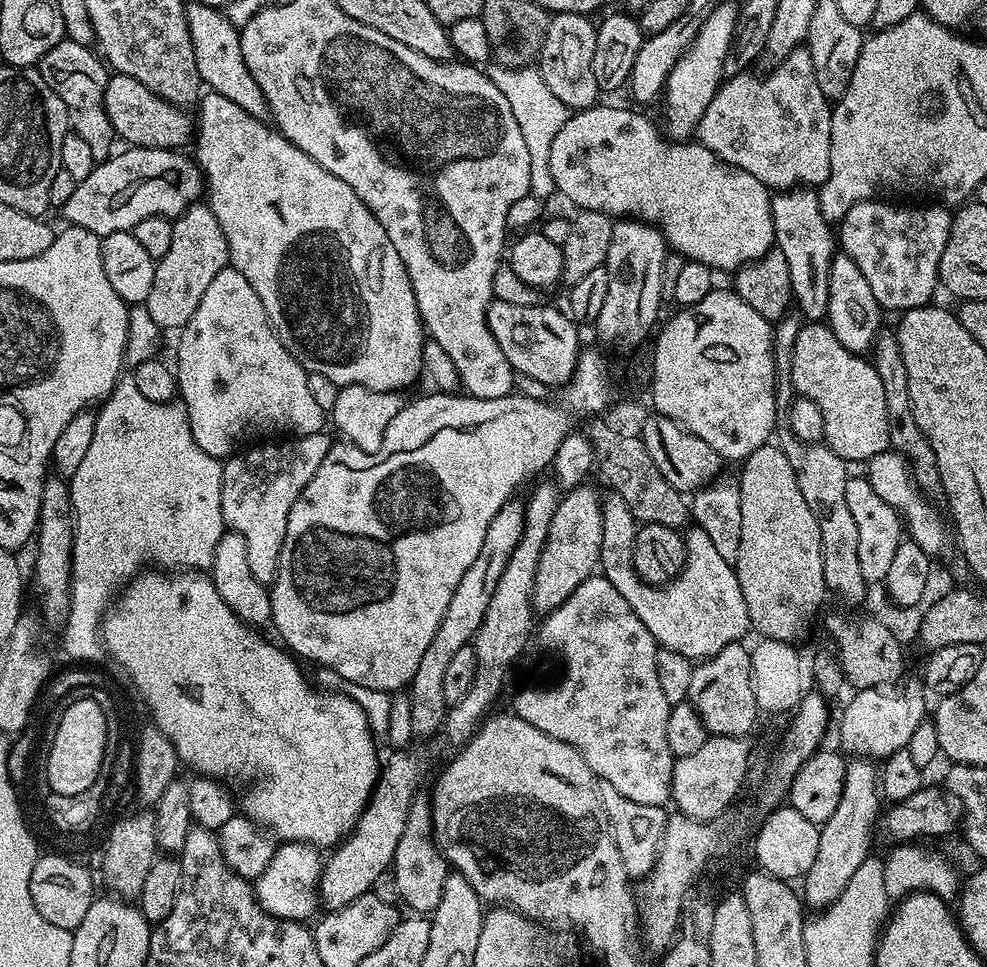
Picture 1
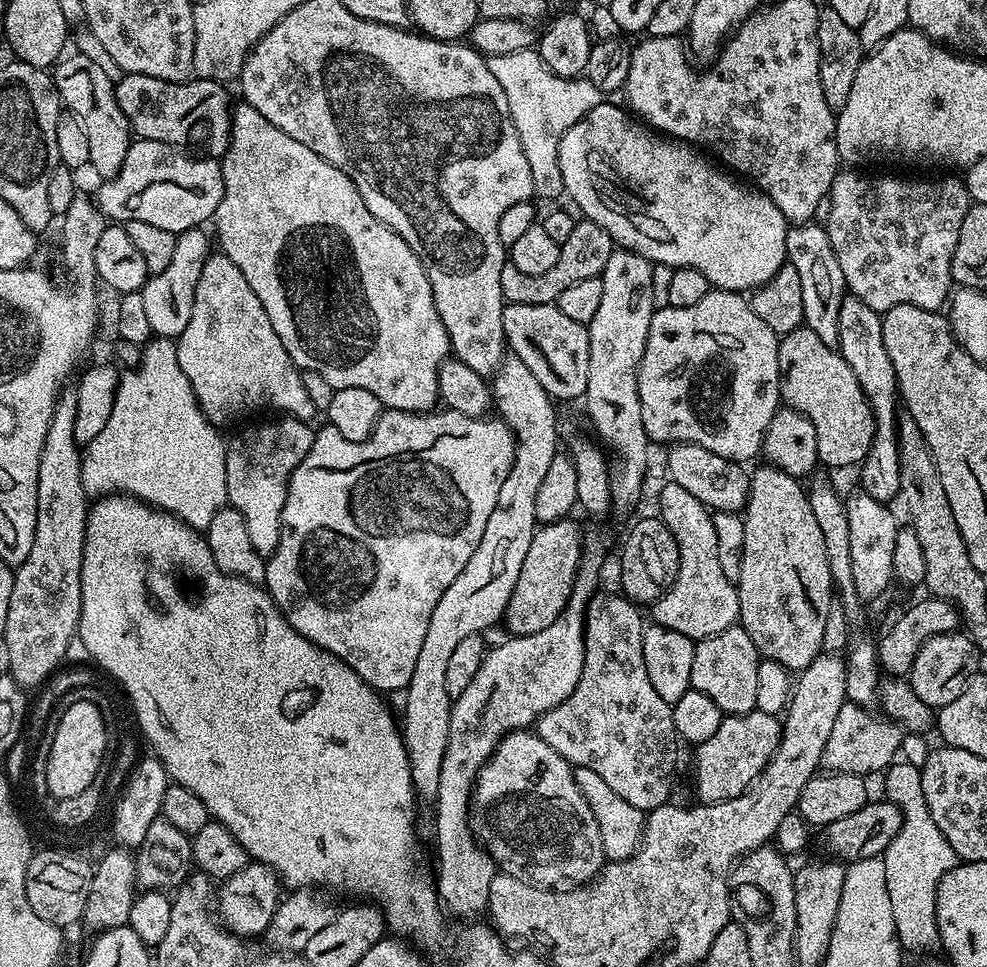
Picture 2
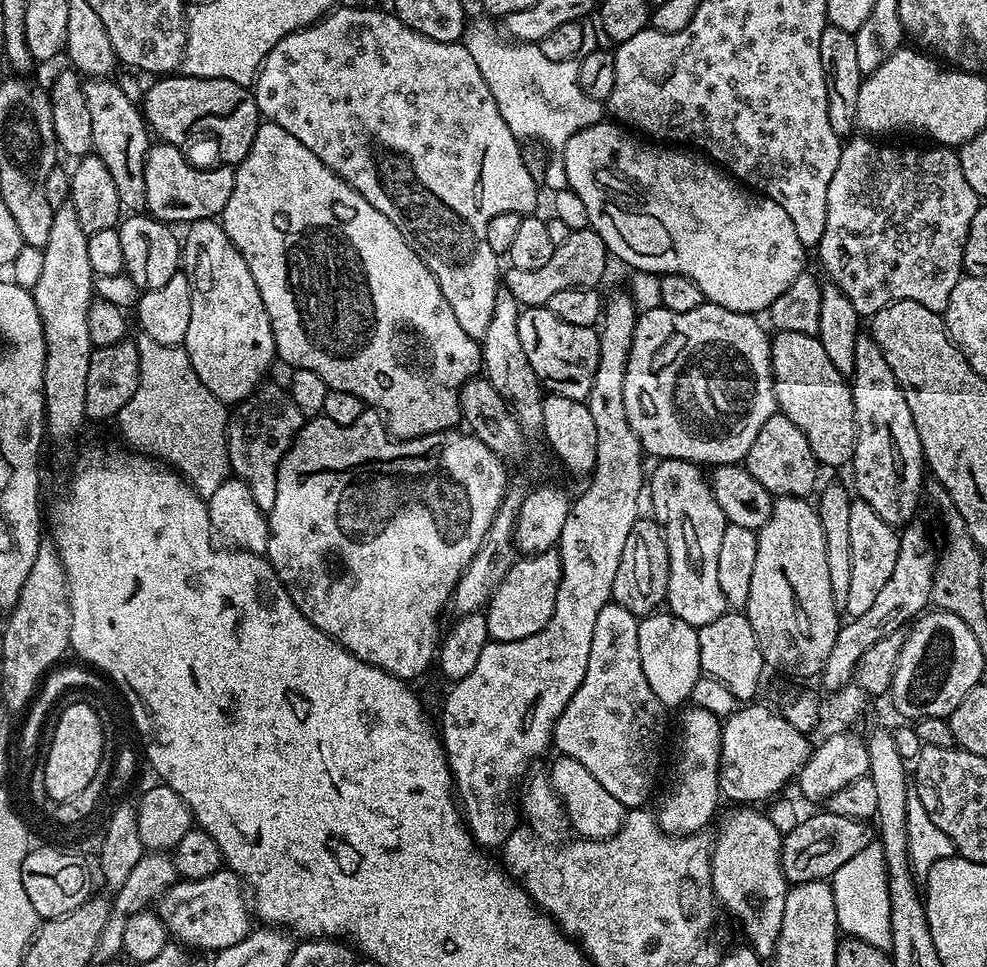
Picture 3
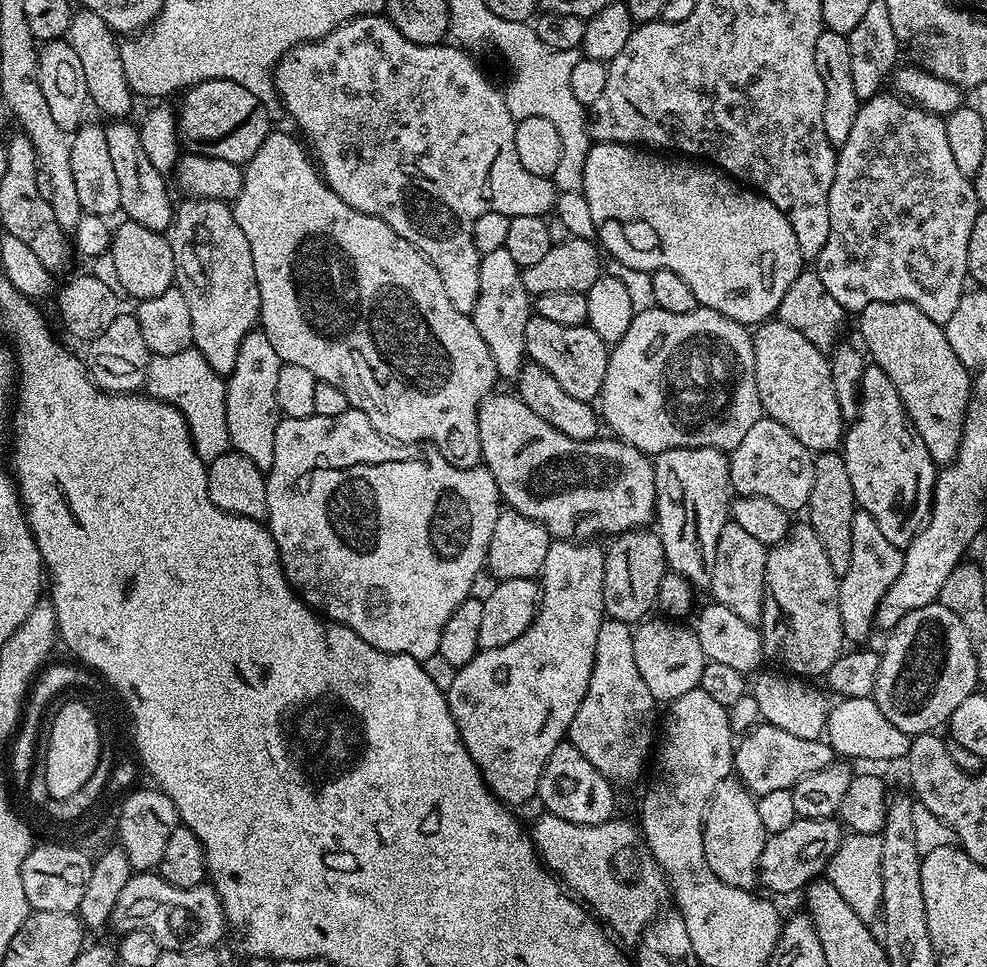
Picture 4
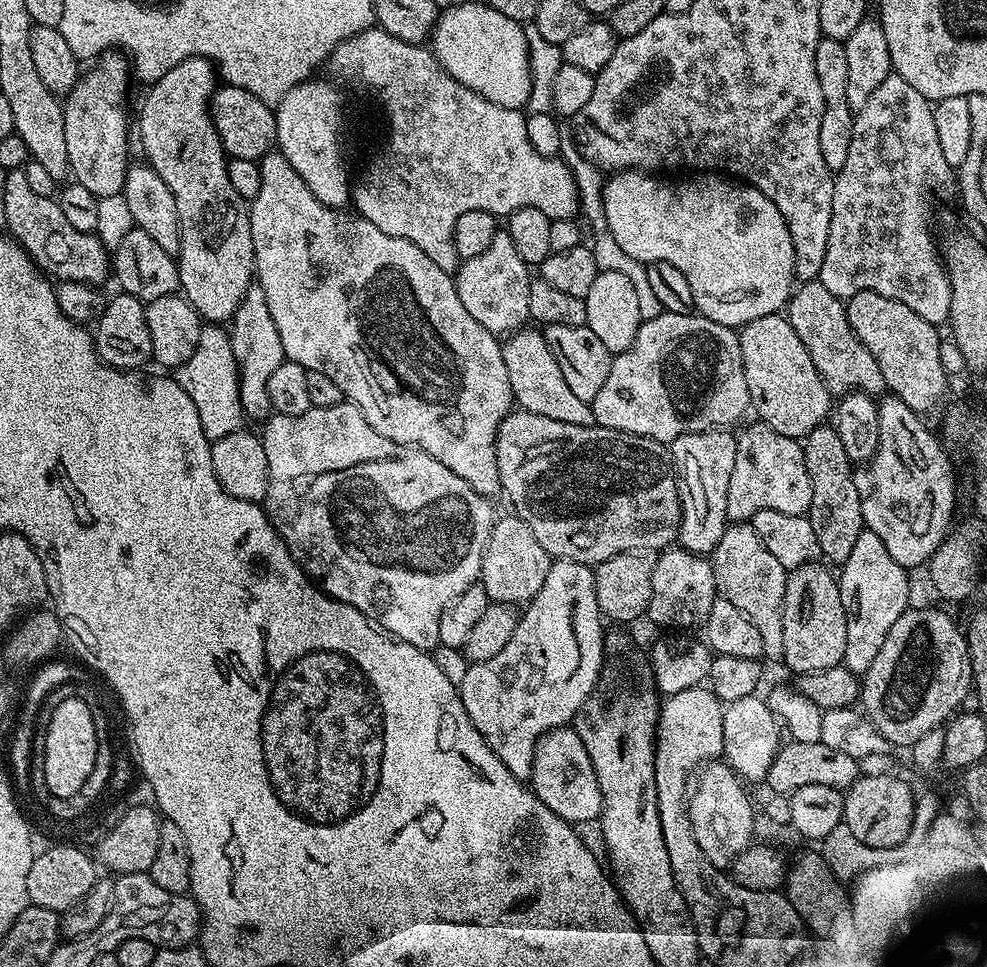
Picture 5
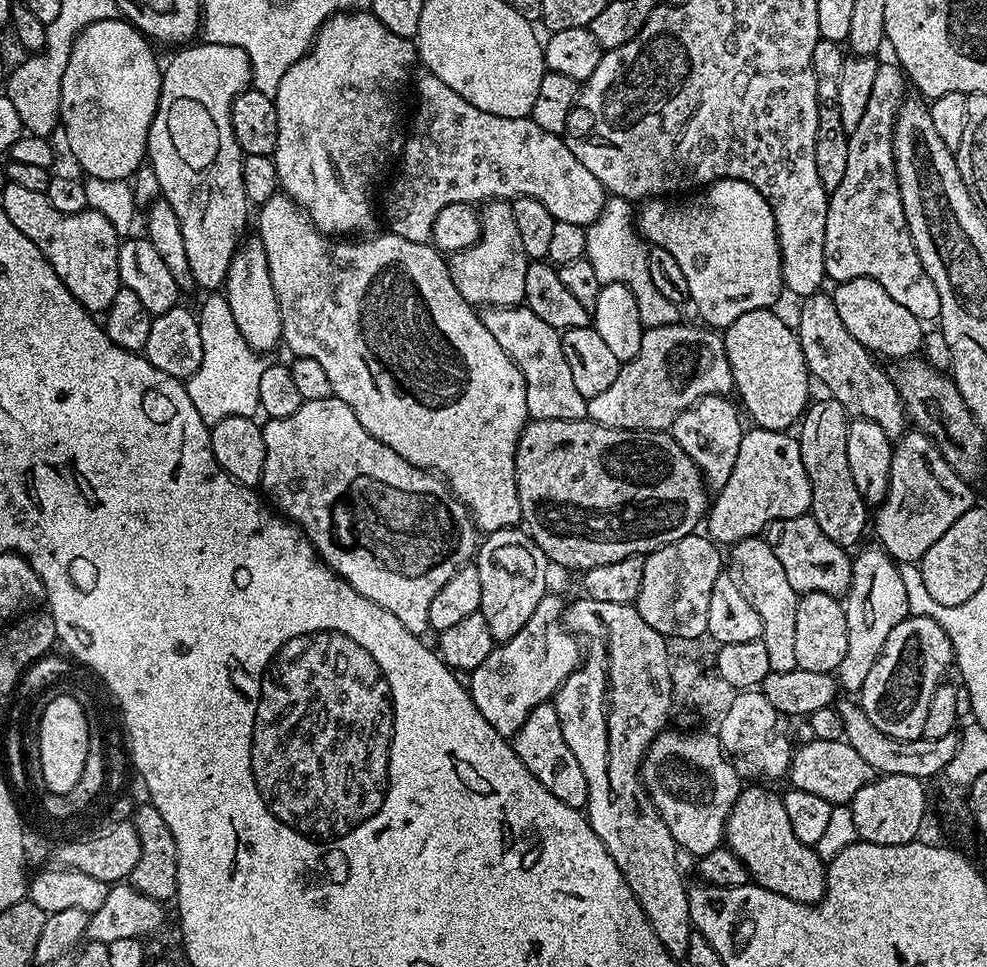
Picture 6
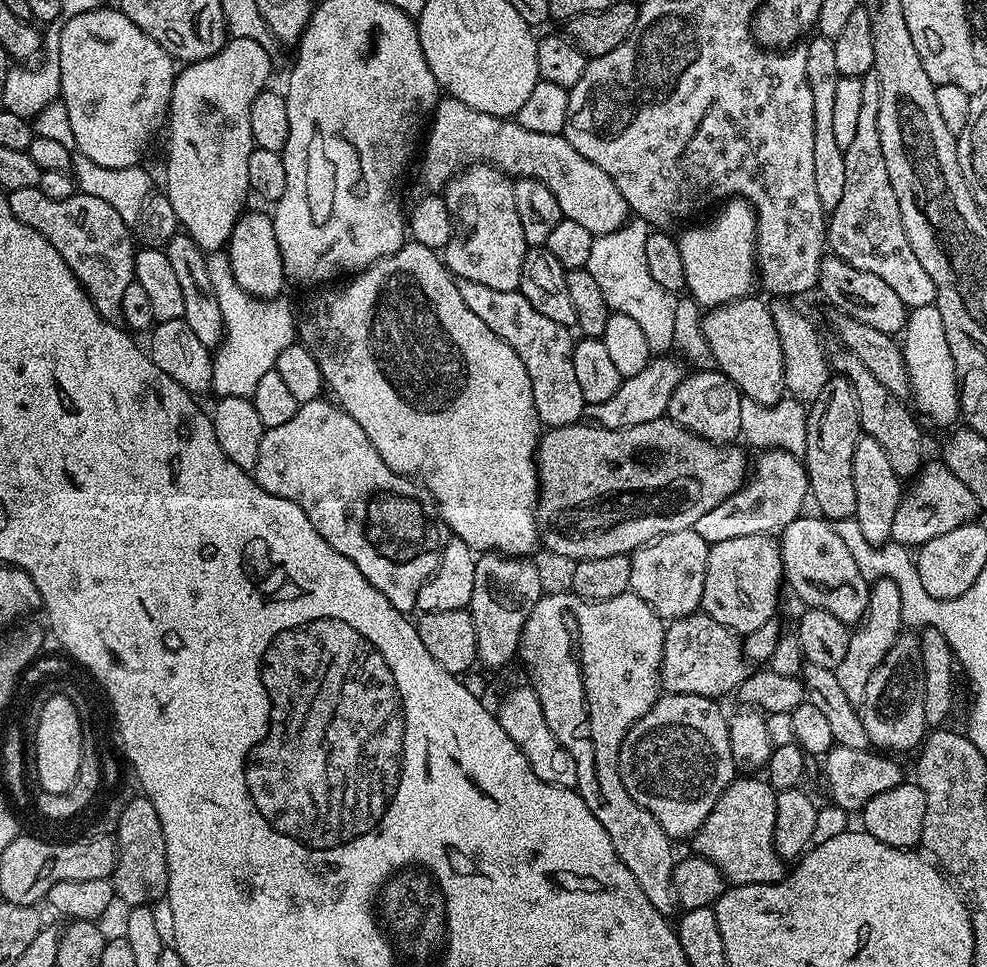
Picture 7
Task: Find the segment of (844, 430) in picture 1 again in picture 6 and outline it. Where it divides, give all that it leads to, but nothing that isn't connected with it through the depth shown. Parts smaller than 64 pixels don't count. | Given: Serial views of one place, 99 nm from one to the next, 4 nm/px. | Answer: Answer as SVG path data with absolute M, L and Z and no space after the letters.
M759 308L742 314L742 318L734 318L722 335L732 383L735 391L740 391L743 411L752 415L751 423L775 432L791 429L791 424L793 427L803 417L810 403L810 373L793 325L787 324L776 310Z

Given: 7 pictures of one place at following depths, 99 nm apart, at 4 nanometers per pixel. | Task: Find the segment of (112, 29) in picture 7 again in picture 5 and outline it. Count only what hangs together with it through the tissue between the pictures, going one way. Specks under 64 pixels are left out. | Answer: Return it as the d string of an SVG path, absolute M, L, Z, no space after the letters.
M108 50L92 66L89 72L87 69L76 81L63 101L68 166L71 179L86 186L90 194L98 198L118 196L124 191L130 163L128 150L130 117L124 109L128 104L130 64L119 51Z

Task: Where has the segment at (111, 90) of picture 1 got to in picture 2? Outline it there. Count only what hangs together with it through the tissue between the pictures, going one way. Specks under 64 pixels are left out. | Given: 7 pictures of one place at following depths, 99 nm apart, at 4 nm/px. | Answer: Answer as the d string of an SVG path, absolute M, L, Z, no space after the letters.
M136 73L120 78L114 84L118 106L122 106L122 114L126 114L128 125L139 139L170 144L181 150L195 150L208 158L224 157L232 139L234 104L228 101L228 92L224 89L227 87L223 83L211 78L189 78L180 83Z

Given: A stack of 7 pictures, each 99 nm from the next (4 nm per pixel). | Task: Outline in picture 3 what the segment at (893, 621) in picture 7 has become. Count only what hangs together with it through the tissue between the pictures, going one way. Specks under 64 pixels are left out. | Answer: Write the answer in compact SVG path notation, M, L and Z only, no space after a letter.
M853 499L850 506L850 590L846 594L846 613L849 617L861 616L866 614L866 610L870 610L876 595L882 591L882 586L886 586L890 573L894 571L894 562L898 562L899 545L900 537L897 529L893 525L882 522L882 518L874 514L874 510L865 500Z

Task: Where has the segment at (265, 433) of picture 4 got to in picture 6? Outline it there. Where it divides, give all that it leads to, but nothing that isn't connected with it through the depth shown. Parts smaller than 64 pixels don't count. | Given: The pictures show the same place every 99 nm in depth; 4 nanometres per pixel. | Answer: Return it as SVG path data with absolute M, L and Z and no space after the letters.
M258 238L245 239L230 258L230 270L222 285L222 294L228 299L234 323L246 338L252 351L268 354L282 340L282 314L278 310L278 294L274 294L274 282L270 282L270 262L266 250Z

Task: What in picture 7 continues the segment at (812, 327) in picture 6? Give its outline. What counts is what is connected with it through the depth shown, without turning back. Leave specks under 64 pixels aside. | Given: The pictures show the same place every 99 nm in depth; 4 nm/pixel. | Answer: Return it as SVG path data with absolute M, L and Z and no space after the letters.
M843 350L837 352L836 357L831 357L830 364L852 387L852 393L858 402L861 433L874 438L874 442L878 442L878 446L886 450L886 458L896 476L915 478L924 467L926 457L924 457L924 432L920 429L919 422L912 417L913 409L908 409L901 397L890 394L890 390L886 390L886 386L882 386L882 382L878 382L878 378L874 378L874 374L870 374L870 370L862 366L862 362L858 362L855 354Z

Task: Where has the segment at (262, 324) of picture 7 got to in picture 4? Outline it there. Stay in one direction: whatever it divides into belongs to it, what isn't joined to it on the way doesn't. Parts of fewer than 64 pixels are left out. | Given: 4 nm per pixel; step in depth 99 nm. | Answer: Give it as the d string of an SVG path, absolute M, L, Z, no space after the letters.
M194 346L178 354L153 356L148 367L147 395L153 396L155 400L165 400L168 404L173 404L184 415L184 421L192 435L192 444L205 462L217 460L230 448L226 424L227 389L225 377L214 371L210 362L206 362L204 355Z

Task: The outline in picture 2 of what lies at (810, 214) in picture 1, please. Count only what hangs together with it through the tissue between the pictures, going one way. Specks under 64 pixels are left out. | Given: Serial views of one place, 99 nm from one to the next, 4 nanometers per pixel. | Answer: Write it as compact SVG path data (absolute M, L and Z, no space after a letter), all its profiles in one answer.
M816 222L789 227L786 250L787 263L792 264L794 270L798 270L798 282L802 282L803 327L814 330L814 334L818 334L818 338L822 338L826 346L836 348L840 342L838 310L842 310L846 289L842 266L838 266L838 258L834 258L834 246L830 246L827 227Z

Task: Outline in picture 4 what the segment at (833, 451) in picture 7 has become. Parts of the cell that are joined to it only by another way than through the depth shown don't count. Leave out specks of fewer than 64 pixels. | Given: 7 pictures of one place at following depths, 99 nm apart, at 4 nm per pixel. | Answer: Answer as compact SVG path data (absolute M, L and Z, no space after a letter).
M839 451L819 453L814 459L814 486L810 490L806 520L812 525L814 534L818 534L818 542L822 542L822 550L826 550L826 558L830 558L830 566L837 578L850 570L850 546L854 542L850 526L856 511L854 486L850 486L850 474L843 455Z

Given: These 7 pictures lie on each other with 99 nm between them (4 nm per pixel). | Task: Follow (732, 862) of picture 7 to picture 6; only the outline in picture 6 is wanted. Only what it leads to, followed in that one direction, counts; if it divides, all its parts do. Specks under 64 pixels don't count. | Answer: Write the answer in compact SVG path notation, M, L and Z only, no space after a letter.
M741 787L732 813L728 815L728 824L724 827L724 839L726 846L740 859L742 866L746 866L751 883L774 894L782 894L782 898L790 898L803 904L818 904L824 896L828 877L825 861L821 860L813 845L802 843L798 834L794 834L794 826L790 826L784 798L779 791L776 793L768 788Z

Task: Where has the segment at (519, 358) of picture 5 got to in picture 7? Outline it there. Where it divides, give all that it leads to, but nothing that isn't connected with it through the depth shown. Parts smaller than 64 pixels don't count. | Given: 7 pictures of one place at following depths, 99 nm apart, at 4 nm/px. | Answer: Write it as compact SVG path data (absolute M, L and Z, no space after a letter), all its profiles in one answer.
M459 281L462 302L502 338L522 358L522 366L526 366L526 374L530 374L530 386L534 390L534 406L545 429L561 428L581 423L586 412L582 398L582 386L578 386L578 378L574 375L574 358L572 357L573 333L566 326L558 326L550 318L538 314L530 302L519 290L490 290L490 286L481 286L478 282Z

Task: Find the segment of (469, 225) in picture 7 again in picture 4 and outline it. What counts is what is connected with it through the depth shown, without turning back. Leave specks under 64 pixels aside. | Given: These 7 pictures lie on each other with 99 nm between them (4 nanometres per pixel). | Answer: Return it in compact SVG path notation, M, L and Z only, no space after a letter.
M506 249L490 250L478 260L478 298L470 314L482 342L490 346L490 358L494 358L497 377L501 381L515 381L526 363L524 343L526 322L534 314L534 300L522 286L522 270L510 258Z

